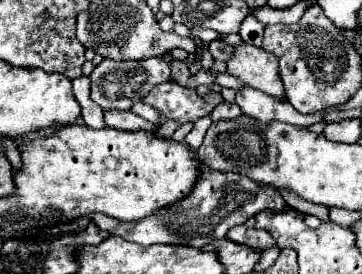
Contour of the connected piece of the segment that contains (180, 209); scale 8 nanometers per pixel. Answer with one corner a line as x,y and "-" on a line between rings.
202,165
202,175
194,187
194,191
182,199
182,203
174,203
174,207
166,207
166,211
158,211
158,215
150,215
150,219
140,219
132,223
122,223
120,219
110,219
102,213
92,213
90,219
104,231
112,235
120,235
128,241
136,241
140,245
152,243
172,243
172,245
190,245
202,247
212,243
214,239
224,239
228,229
234,225
246,223
252,215
262,209
272,211
290,211
290,205
284,201
276,187
258,189
250,179
242,179
240,175
222,175
206,165

